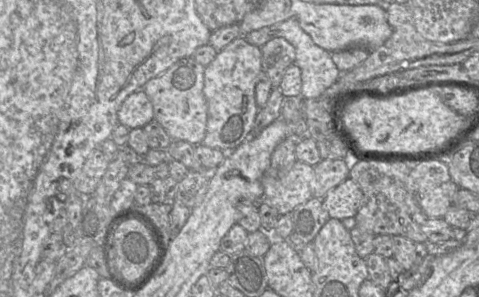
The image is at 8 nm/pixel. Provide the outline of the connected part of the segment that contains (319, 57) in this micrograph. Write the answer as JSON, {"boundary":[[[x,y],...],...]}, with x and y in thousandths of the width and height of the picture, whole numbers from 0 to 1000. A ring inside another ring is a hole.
{"boundary":[[[603,61],[591,74],[526,104],[511,118],[509,128],[520,148],[541,162],[572,128],[593,128],[608,145],[618,175],[614,215],[628,232],[628,323],[635,330],[656,333],[672,327],[712,249],[691,195],[691,178],[662,155],[628,94],[618,61]]]}

